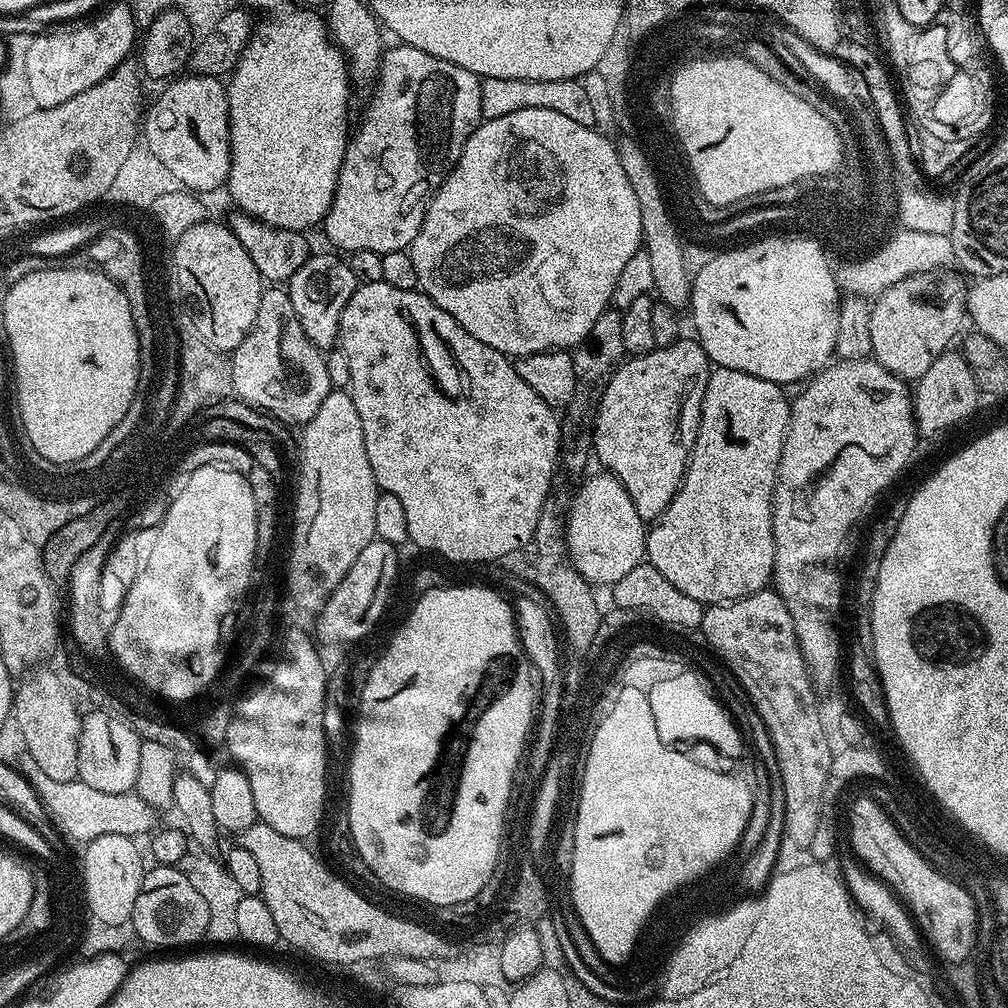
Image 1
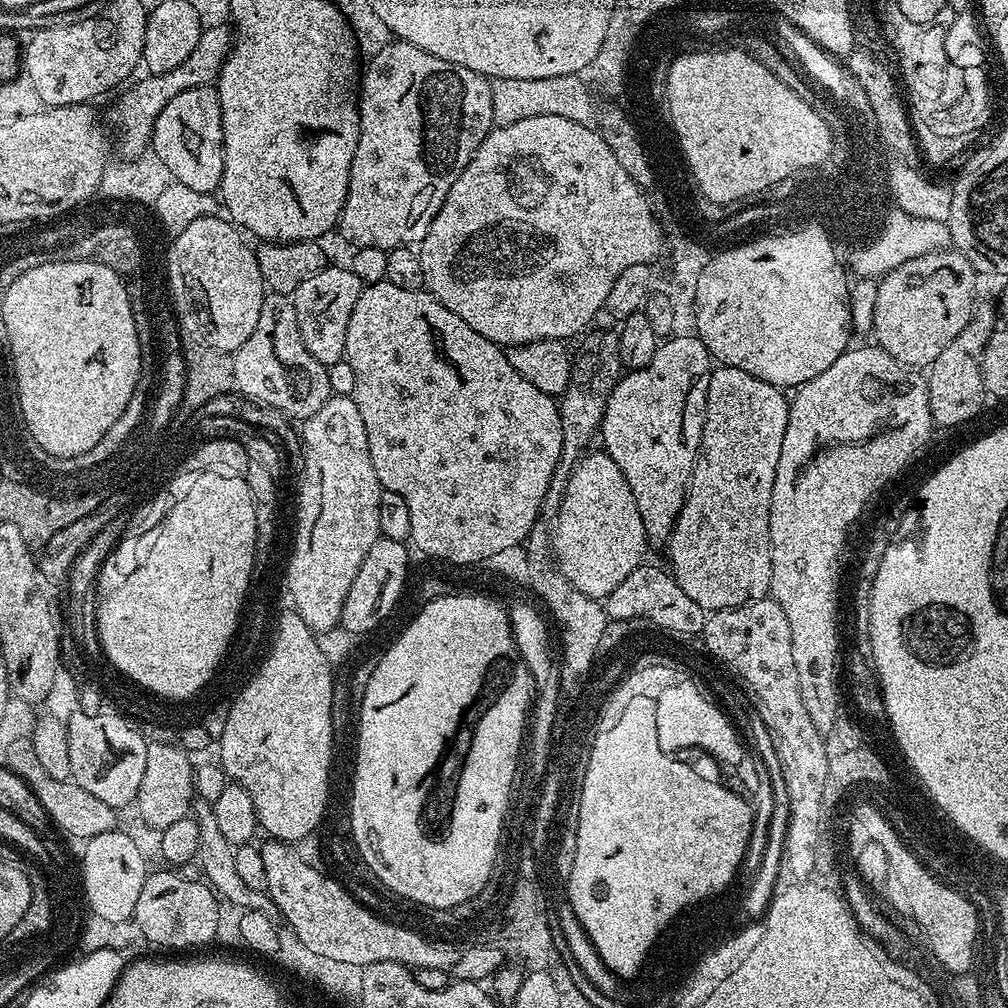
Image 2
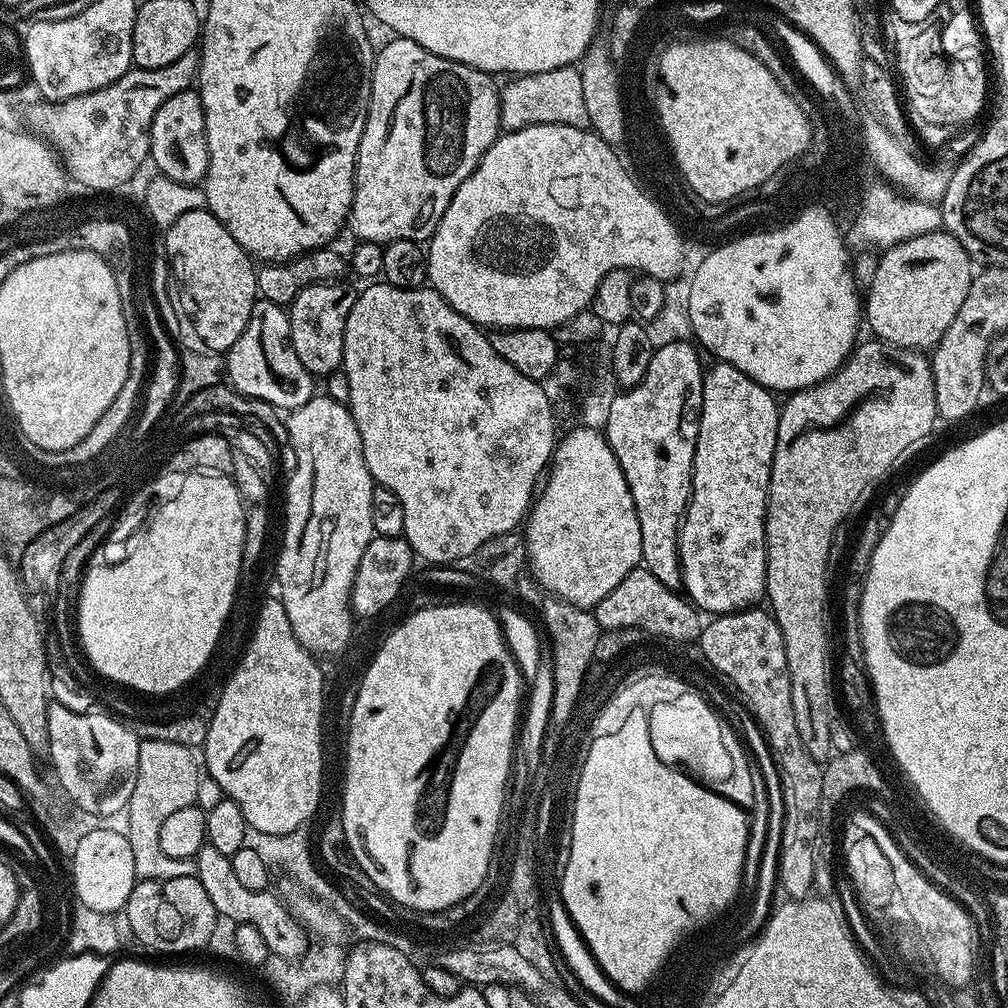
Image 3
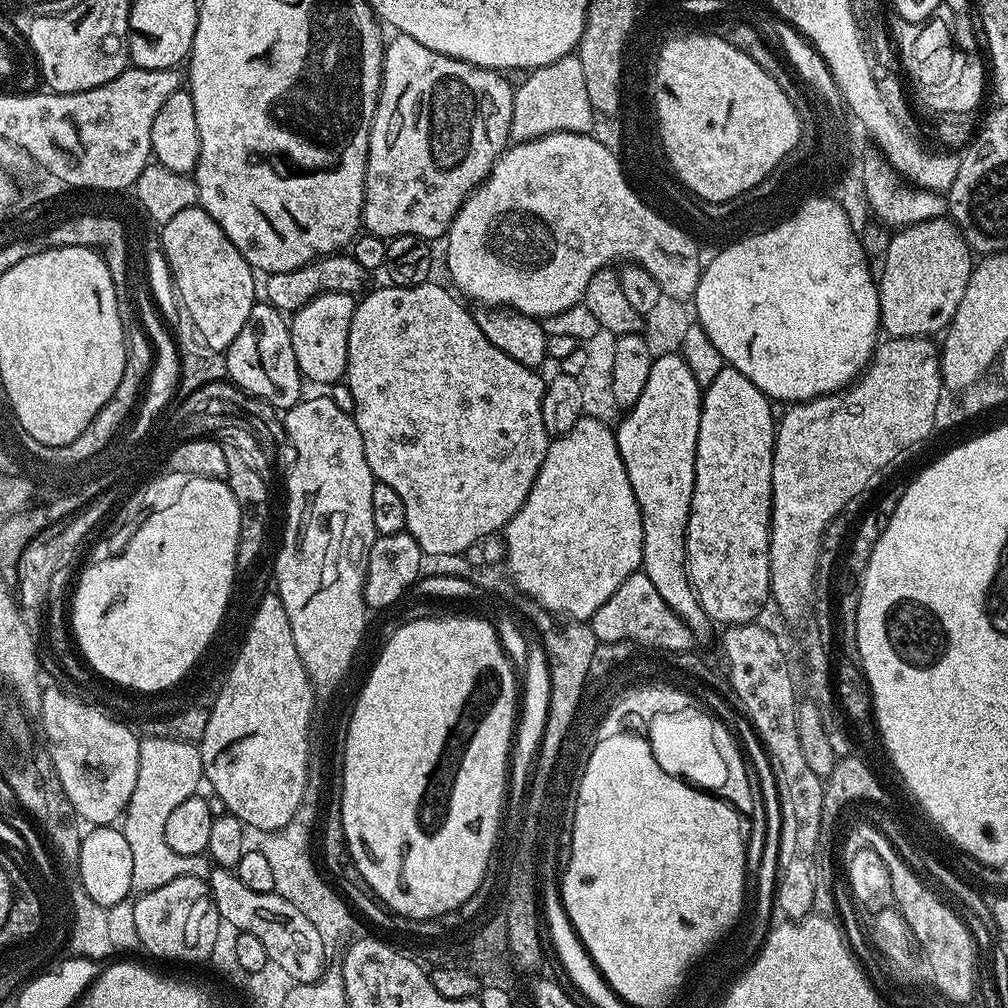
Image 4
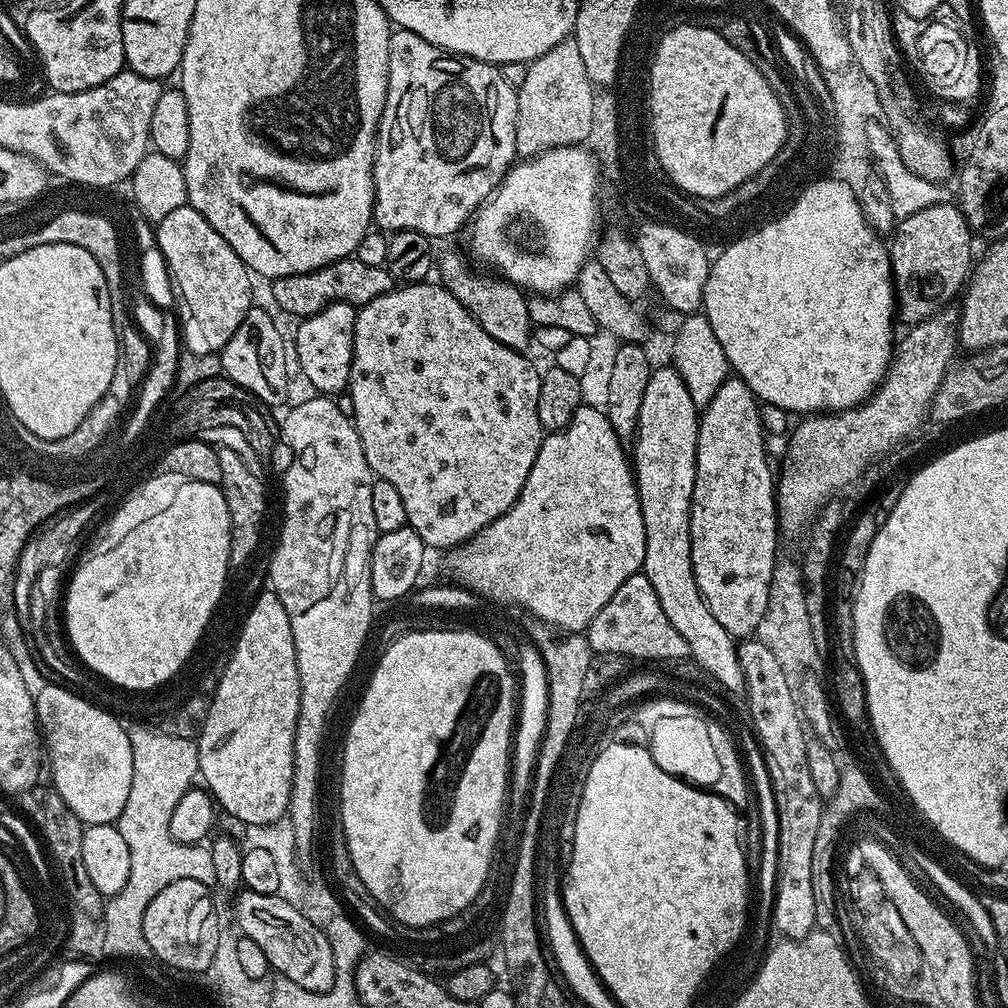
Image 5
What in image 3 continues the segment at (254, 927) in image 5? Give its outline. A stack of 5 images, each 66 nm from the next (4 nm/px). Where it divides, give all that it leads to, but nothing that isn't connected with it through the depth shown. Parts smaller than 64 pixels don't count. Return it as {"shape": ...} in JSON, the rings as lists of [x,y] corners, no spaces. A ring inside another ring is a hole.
{"shape":[[[205,844],[199,854],[194,857],[196,862],[196,877],[202,882],[203,890],[214,903],[218,916],[232,918],[236,923],[254,925],[261,931],[268,950],[273,955],[288,959],[301,959],[309,951],[312,942],[308,940],[309,931],[305,925],[268,890],[254,891],[243,886],[235,877],[231,857],[220,853],[216,848]]]}

